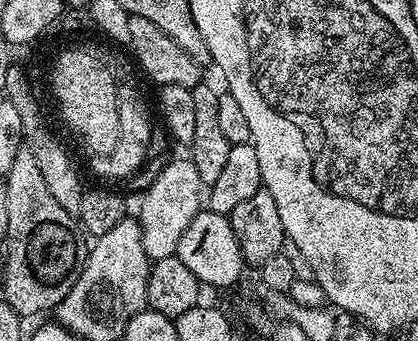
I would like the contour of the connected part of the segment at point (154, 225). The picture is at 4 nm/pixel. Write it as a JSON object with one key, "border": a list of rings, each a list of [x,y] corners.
{"border":[[[189,157],[169,162],[155,177],[148,187],[139,207],[137,222],[142,231],[142,244],[145,253],[152,262],[164,260],[165,257],[176,255],[181,234],[189,227],[196,213],[203,205],[203,184],[197,167]]]}

